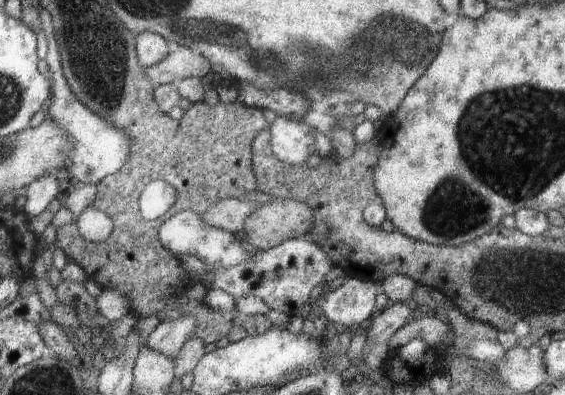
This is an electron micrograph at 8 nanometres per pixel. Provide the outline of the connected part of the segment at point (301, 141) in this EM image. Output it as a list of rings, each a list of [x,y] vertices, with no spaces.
[[[278,116],[269,128],[272,131],[271,146],[282,162],[294,166],[305,164],[311,153],[317,153],[315,130],[311,125]]]

